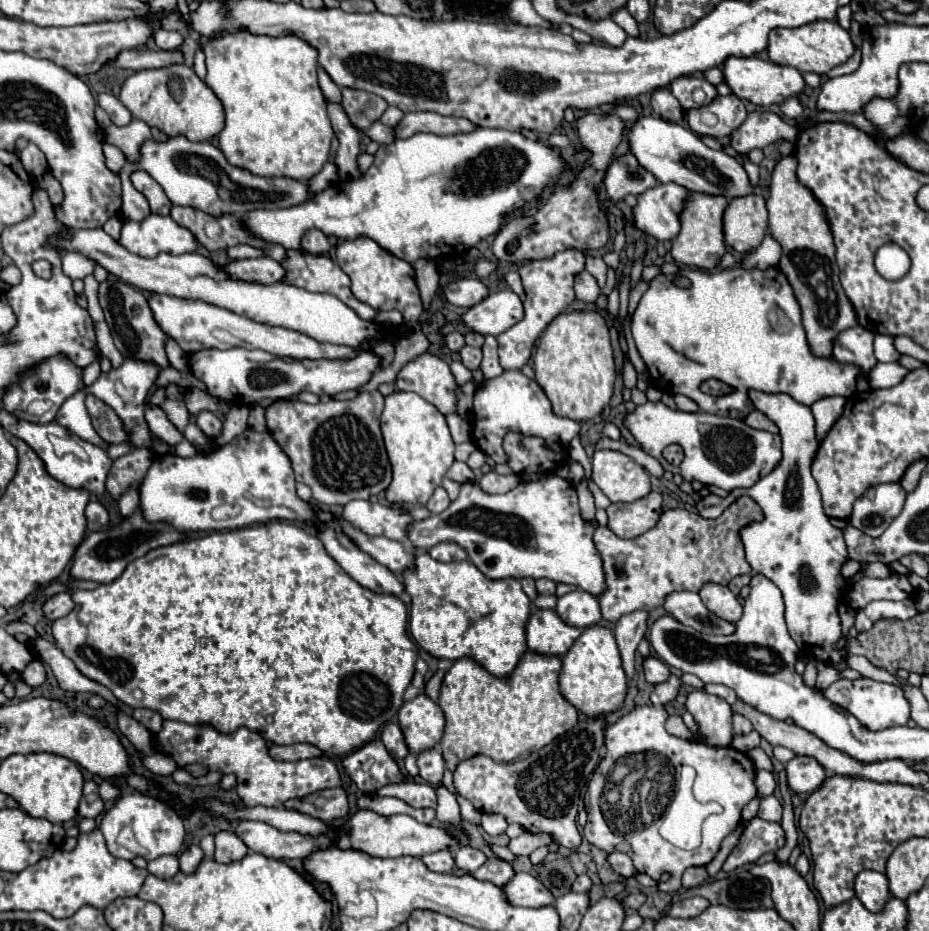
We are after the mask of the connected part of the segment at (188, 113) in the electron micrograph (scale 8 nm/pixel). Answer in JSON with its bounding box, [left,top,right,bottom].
[120,63,224,141]

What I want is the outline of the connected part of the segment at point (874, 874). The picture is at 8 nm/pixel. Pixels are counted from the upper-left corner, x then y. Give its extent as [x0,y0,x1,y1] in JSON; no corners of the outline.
[854,871,892,913]

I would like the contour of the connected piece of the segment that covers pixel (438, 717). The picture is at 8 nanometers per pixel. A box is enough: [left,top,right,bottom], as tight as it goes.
[398,693,444,753]

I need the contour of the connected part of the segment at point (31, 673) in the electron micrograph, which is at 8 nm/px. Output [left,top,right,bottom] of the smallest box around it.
[22,659,46,687]

